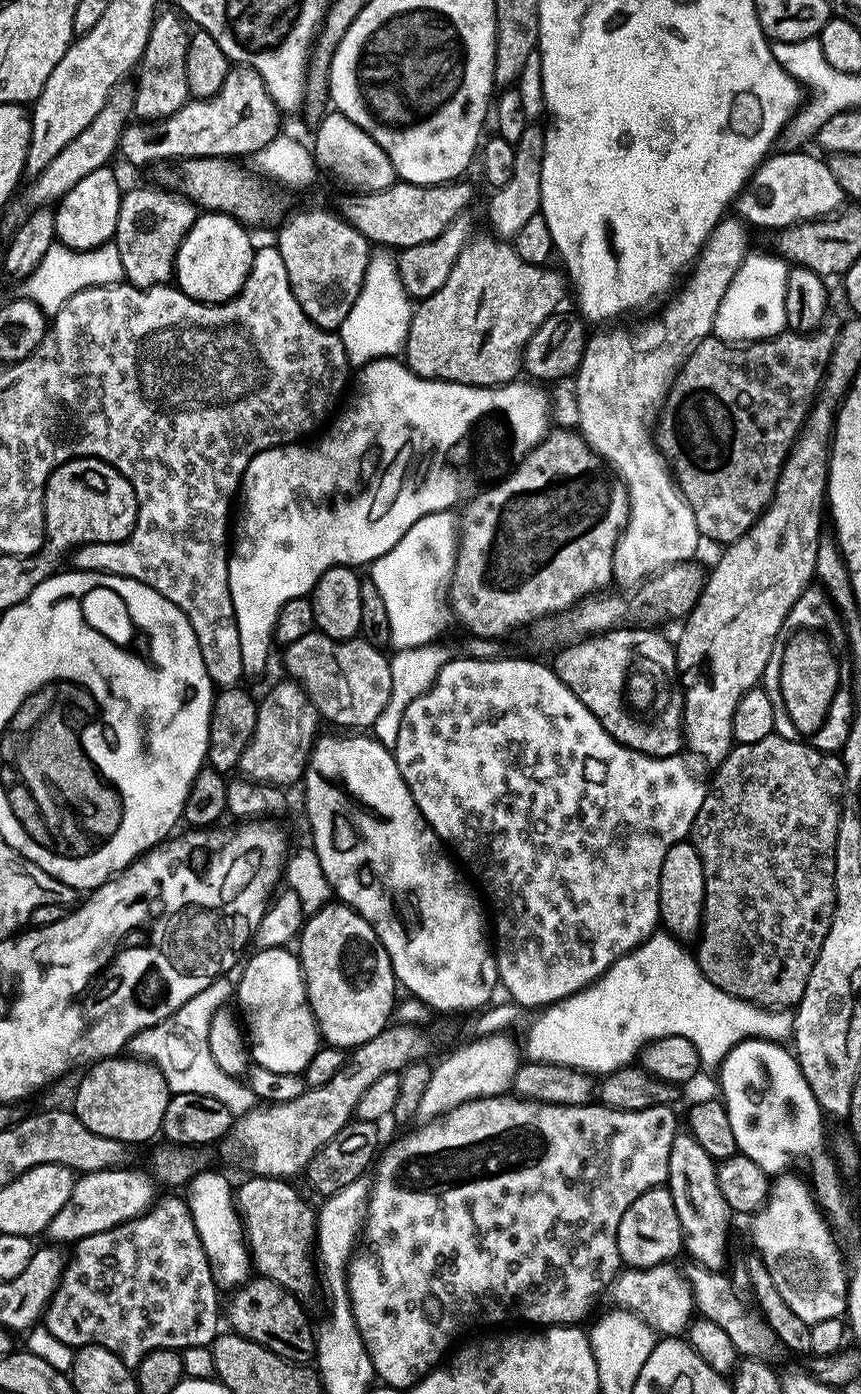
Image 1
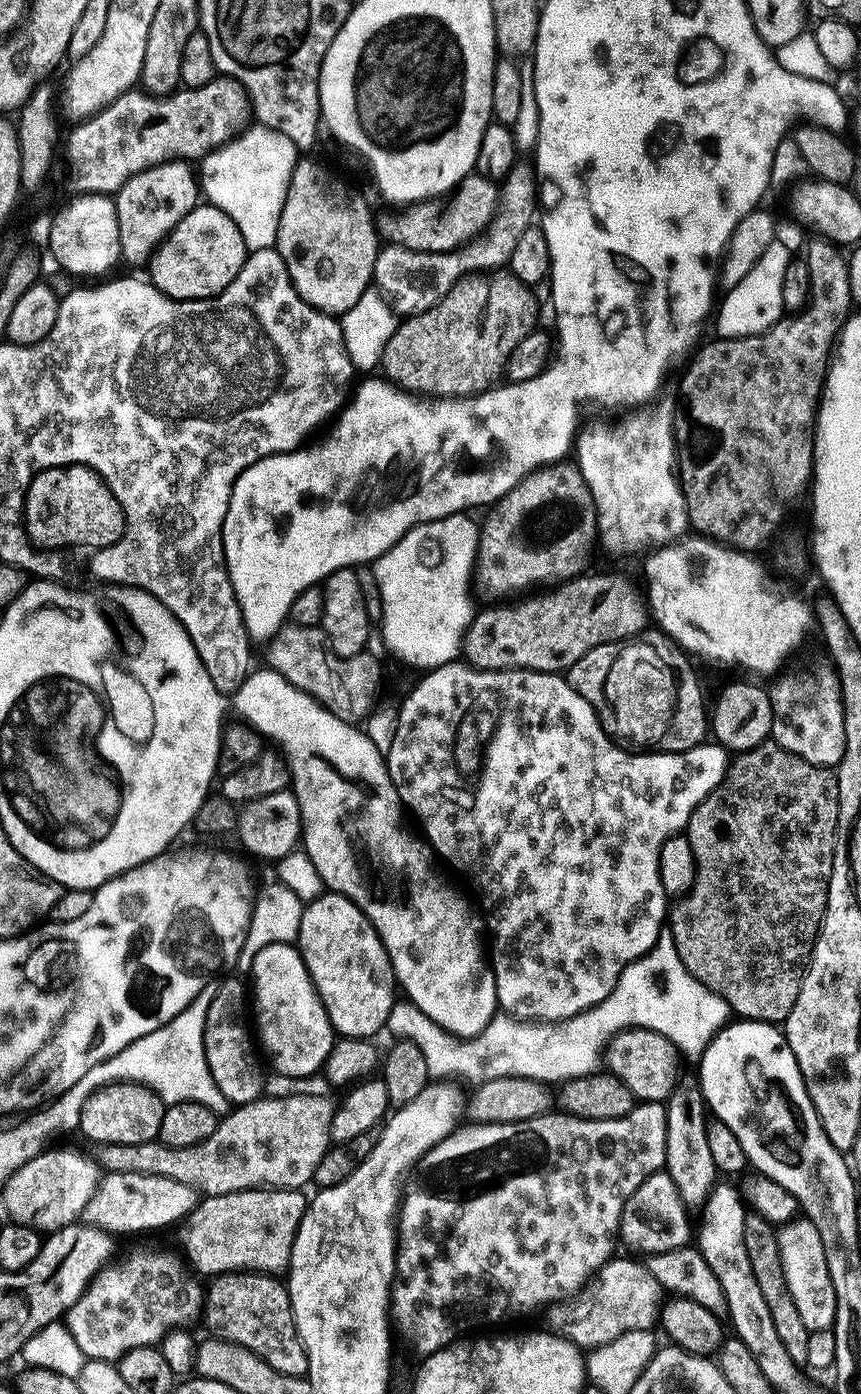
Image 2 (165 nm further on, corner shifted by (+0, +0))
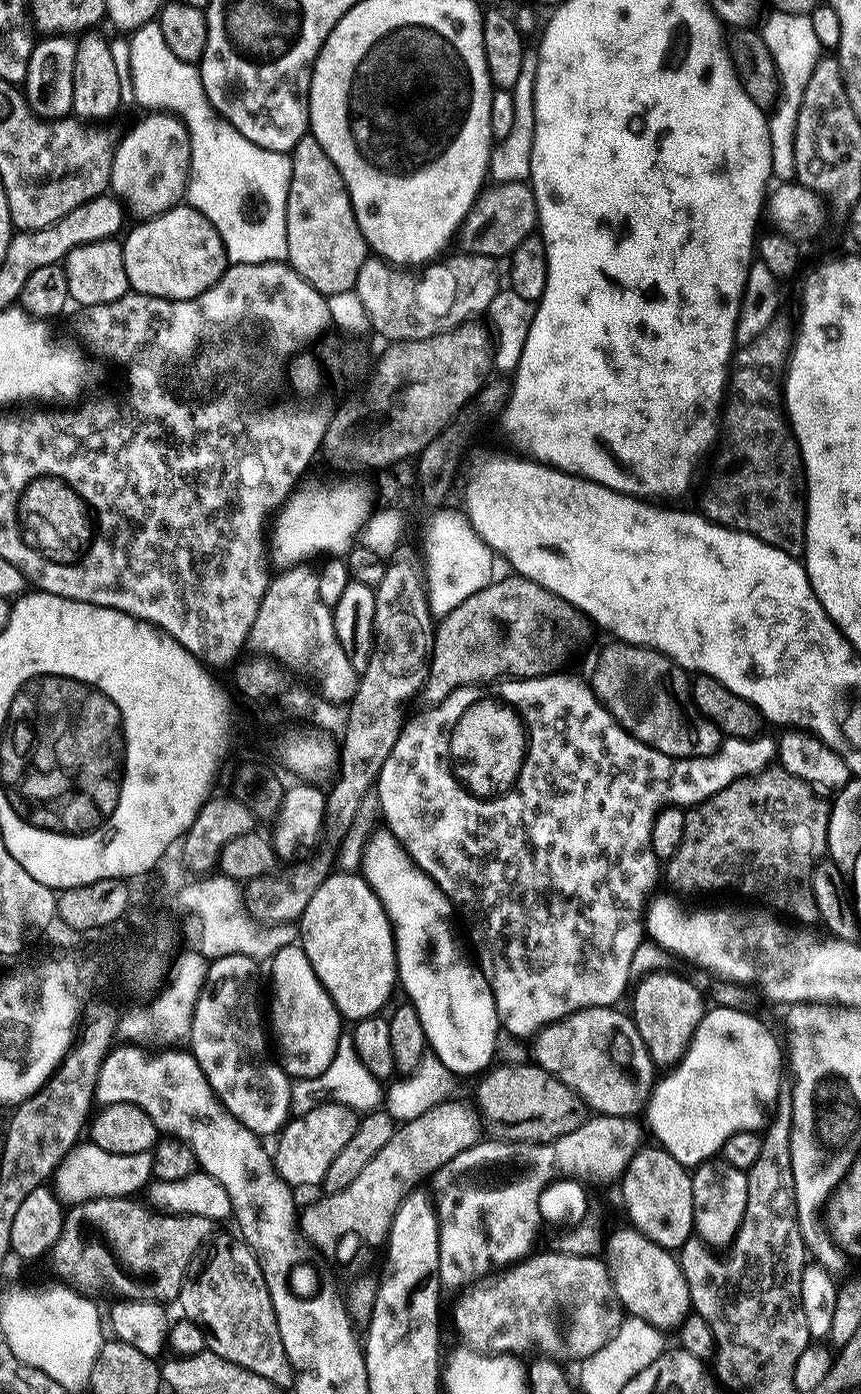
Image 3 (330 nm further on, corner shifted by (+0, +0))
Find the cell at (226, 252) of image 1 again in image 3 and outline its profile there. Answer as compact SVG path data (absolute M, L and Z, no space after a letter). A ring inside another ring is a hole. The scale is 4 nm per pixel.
M181 202L175 208L163 212L161 216L155 216L153 220L137 223L135 226L137 228L122 240L126 278L129 289L133 292L167 300L189 300L217 284L220 275L229 267L228 254L218 230L197 208L187 203Z

